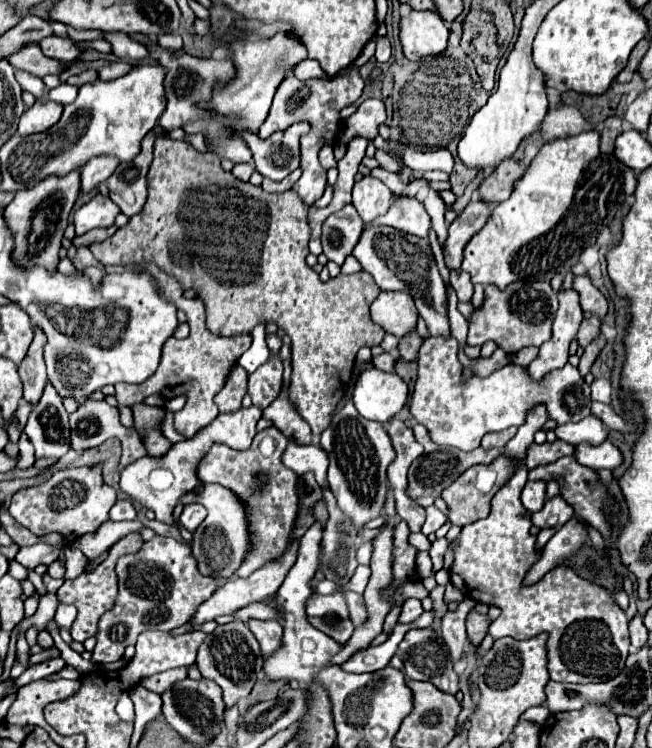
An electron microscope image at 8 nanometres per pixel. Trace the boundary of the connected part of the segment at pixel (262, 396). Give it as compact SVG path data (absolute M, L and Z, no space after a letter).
M270 333L266 335L266 343L270 349L270 359L249 375L247 387L252 404L262 409L266 409L280 395L280 387L282 387L282 361L278 357L282 339Z

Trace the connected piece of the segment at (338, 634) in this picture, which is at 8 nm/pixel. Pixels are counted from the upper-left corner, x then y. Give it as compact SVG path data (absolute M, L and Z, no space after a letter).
M310 617L308 621L312 623L312 627L320 629L322 633L326 633L328 637L332 637L332 639L334 639L336 643L340 643L340 645L344 645L344 643L350 639L352 631L354 631L352 621L348 621L348 619L338 619L338 621L334 621L334 623L328 623L328 621L324 621L322 617Z

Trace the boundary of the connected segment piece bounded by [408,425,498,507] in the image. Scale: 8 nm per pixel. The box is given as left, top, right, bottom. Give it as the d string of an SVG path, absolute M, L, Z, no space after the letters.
M414 425L414 437L418 443L422 443L424 453L412 461L410 469L408 469L408 495L422 507L428 507L434 503L436 497L440 497L442 489L446 489L452 481L458 479L460 473L464 473L468 467L478 465L478 463L490 463L492 459L498 457L498 449L474 449L474 451L460 451L460 449L452 449L452 447L440 447L436 443L430 441L428 431L422 425Z

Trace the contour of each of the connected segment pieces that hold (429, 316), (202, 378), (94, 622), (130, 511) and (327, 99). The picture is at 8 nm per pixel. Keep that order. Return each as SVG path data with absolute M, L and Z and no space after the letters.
M370 225L364 229L358 245L354 247L354 257L362 265L366 273L370 273L376 281L376 285L382 291L410 291L418 293L416 309L420 317L426 321L426 327L430 335L450 335L448 325L448 305L446 305L446 289L444 281L438 273L432 249L428 239L402 233L392 227L380 227Z
M150 263L147 267L137 268L135 271L145 271L149 273L158 283L158 292L164 299L174 303L180 311L186 313L188 325L190 325L190 335L188 339L168 339L162 351L161 361L158 371L148 377L148 381L140 385L130 385L130 383L116 383L116 399L120 405L136 405L142 403L148 395L158 393L164 399L174 399L184 393L186 405L182 411L174 415L176 431L180 431L184 437L194 437L200 429L208 427L216 415L218 407L214 405L214 395L224 387L230 371L234 369L234 363L240 359L240 355L250 347L252 335L250 333L240 333L232 337L218 337L212 335L206 329L206 313L204 313L204 301L200 299L186 299L184 289L172 276L168 277L159 267Z
M130 533L126 537L122 537L120 541L116 541L112 547L110 547L110 555L104 563L100 563L90 575L82 573L78 579L74 581L64 581L64 585L60 587L58 591L58 599L62 603L72 603L76 605L77 618L75 619L72 628L72 638L77 638L77 642L83 643L86 639L96 635L96 627L98 627L98 619L102 613L106 613L112 605L114 605L114 599L118 595L118 579L116 579L116 571L114 571L114 565L116 565L116 559L126 555L126 553L134 553L138 551L142 545L142 539L138 533Z
M116 501L116 505L110 511L110 519L112 521L130 521L136 519L136 511L132 501Z
M376 37L372 41L368 41L368 45L364 47L364 53L360 53L360 57L352 63L350 69L346 73L334 77L334 79L308 79L308 81L300 81L296 77L286 77L282 81L282 85L278 87L276 95L274 95L274 103L272 103L268 119L260 127L258 137L268 139L272 133L284 131L292 123L298 123L298 121L308 121L312 125L312 131L306 133L304 137L300 137L300 157L302 157L300 169L302 169L302 179L298 179L298 183L294 185L294 191L300 195L300 199L308 207L314 205L314 201L318 201L322 197L324 189L326 189L326 171L320 167L318 151L324 145L332 145L334 147L338 143L338 135L340 135L340 129L342 129L340 111L344 107L352 105L362 95L364 79L360 77L358 71L374 55L374 49L376 49Z

